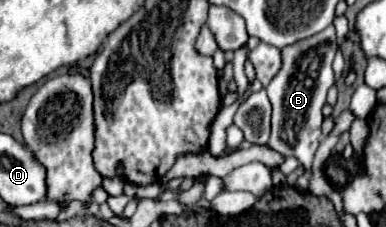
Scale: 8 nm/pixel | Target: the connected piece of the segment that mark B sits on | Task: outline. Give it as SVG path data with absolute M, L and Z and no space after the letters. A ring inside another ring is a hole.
M333 25L323 29L321 33L315 33L313 37L287 45L281 49L281 69L267 85L267 95L273 105L269 147L275 149L277 153L281 153L283 157L295 157L307 169L307 173L303 177L299 177L299 181L297 181L297 187L303 191L309 189L311 161L323 139L321 109L325 105L327 91L335 83L333 69L331 69L335 51L337 51L337 41L335 41Z

